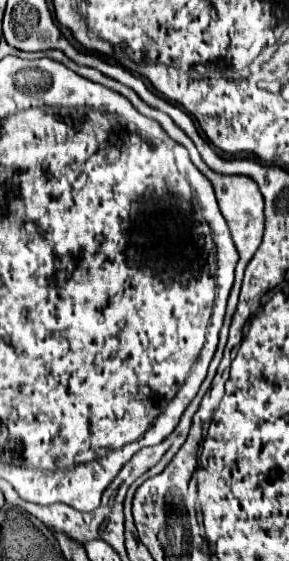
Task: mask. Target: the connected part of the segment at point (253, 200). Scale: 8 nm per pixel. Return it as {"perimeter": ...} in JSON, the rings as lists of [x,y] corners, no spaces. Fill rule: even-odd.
{"perimeter":[[[18,50],[18,56],[20,58],[26,59],[37,59],[43,56],[48,56],[48,58],[52,58],[52,60],[58,60],[58,62],[62,62],[64,66],[68,66],[70,70],[74,70],[76,74],[80,74],[80,76],[84,76],[84,78],[88,78],[88,80],[92,80],[92,82],[96,82],[96,84],[102,84],[102,86],[106,86],[106,88],[110,88],[110,90],[114,90],[114,92],[118,92],[118,94],[122,94],[122,96],[126,96],[130,102],[132,102],[132,106],[140,112],[140,114],[144,114],[144,116],[148,116],[148,118],[152,118],[152,120],[156,120],[162,128],[164,128],[164,132],[172,138],[172,140],[176,140],[178,144],[182,144],[188,152],[190,152],[190,158],[192,158],[192,162],[194,162],[194,166],[212,182],[212,186],[214,186],[214,192],[216,192],[216,200],[218,200],[218,206],[220,206],[220,212],[222,212],[222,216],[226,218],[226,222],[228,222],[228,226],[230,226],[230,234],[232,234],[232,240],[234,240],[234,244],[236,244],[236,250],[238,250],[238,254],[240,254],[240,260],[238,260],[238,264],[236,264],[236,280],[242,280],[242,274],[244,274],[244,268],[246,268],[246,264],[250,262],[250,258],[254,256],[254,252],[256,252],[256,248],[260,246],[260,240],[262,240],[262,232],[264,232],[264,198],[262,198],[262,194],[260,194],[260,190],[258,190],[258,186],[256,184],[252,184],[252,180],[250,178],[246,178],[246,176],[222,176],[222,174],[216,174],[214,170],[210,170],[204,162],[202,162],[202,158],[200,158],[200,154],[198,154],[198,150],[196,150],[196,146],[194,146],[194,142],[172,122],[172,118],[168,116],[168,114],[164,114],[164,112],[158,112],[158,110],[154,110],[154,108],[150,108],[148,104],[144,104],[140,98],[138,98],[138,94],[136,92],[132,92],[130,88],[126,88],[124,84],[118,84],[116,80],[108,80],[108,76],[104,76],[104,74],[98,74],[94,68],[88,68],[88,66],[78,66],[76,62],[72,62],[70,58],[66,58],[60,50],[46,50],[46,52],[35,52],[35,53],[26,53],[26,56],[20,56],[20,51]]]}

